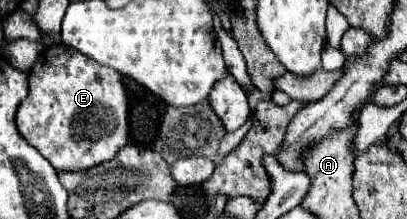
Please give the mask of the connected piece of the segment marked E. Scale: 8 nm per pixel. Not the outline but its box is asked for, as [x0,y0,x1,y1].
[17,46,127,172]

